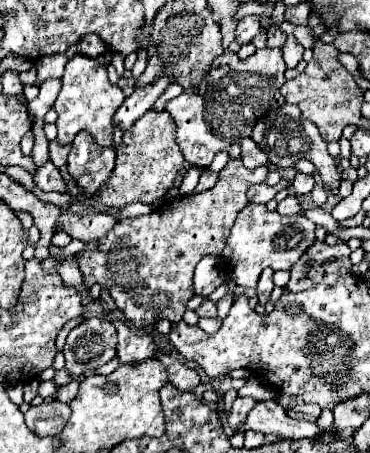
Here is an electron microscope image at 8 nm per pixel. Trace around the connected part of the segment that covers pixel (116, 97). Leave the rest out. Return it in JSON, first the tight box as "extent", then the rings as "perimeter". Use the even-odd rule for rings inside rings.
{"extent":[54,53,126,147],"perimeter":[[[76,53],[66,63],[66,71],[62,77],[62,89],[54,103],[54,111],[58,113],[56,141],[60,145],[68,145],[72,143],[78,131],[88,131],[100,147],[110,147],[112,145],[112,115],[116,113],[116,109],[122,105],[124,99],[126,97],[122,89],[108,81],[106,67],[98,59]]]}

